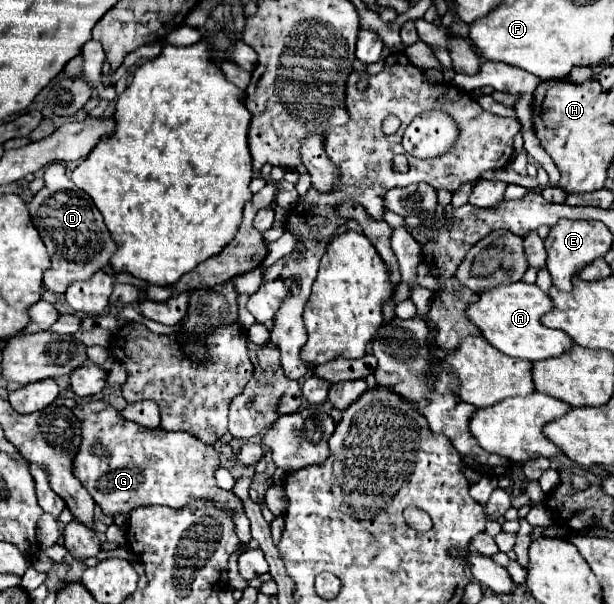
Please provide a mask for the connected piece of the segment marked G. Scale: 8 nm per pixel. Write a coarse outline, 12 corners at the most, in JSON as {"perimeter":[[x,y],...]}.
{"perimeter":[[105,401],[79,403],[73,473],[105,515],[241,501],[215,483],[219,453],[147,429]]}

